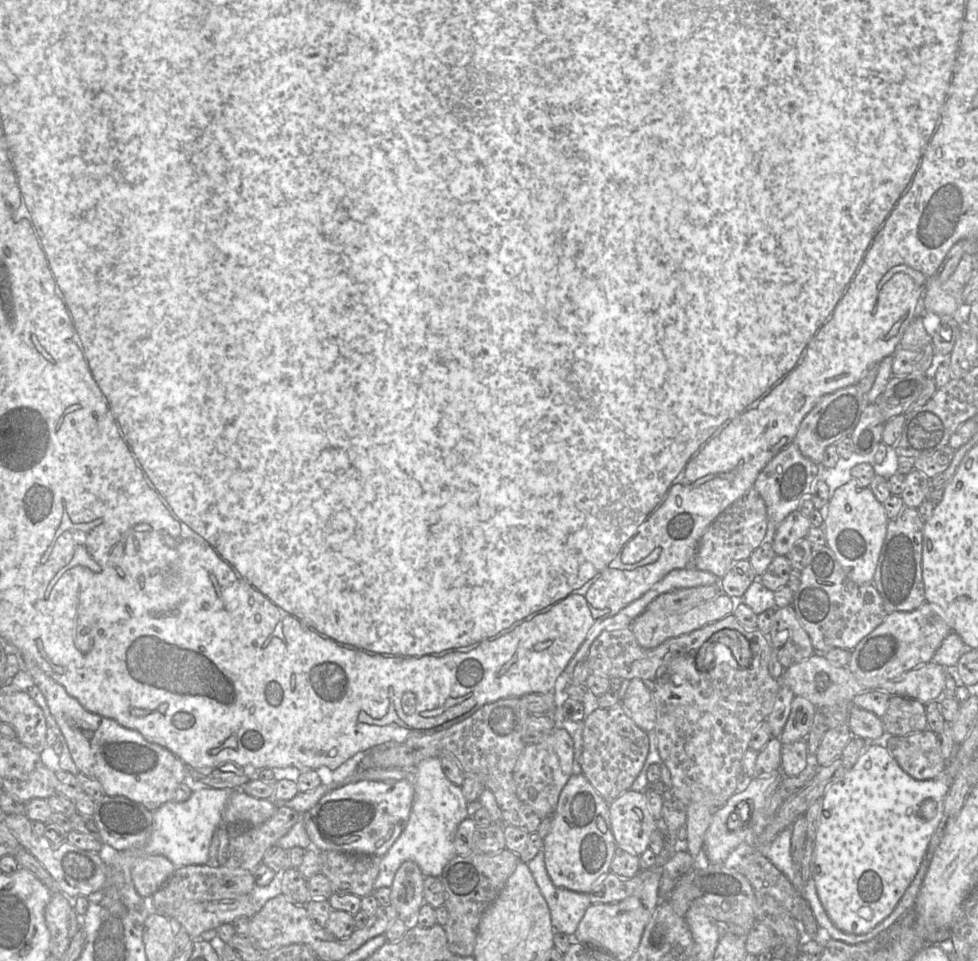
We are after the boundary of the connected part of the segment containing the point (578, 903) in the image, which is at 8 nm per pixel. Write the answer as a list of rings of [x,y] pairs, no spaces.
[[[540,850],[527,865],[547,902],[554,931],[573,935],[586,909],[591,905],[589,893],[556,887],[546,870],[543,850]]]

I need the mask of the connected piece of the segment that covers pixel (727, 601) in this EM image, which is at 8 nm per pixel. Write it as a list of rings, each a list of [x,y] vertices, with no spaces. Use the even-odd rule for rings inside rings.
[[[721,593],[714,599],[679,614],[654,613],[650,610],[644,610],[633,620],[630,627],[639,645],[646,649],[652,649],[669,638],[688,634],[733,614],[735,606],[740,603],[741,597],[730,597]]]

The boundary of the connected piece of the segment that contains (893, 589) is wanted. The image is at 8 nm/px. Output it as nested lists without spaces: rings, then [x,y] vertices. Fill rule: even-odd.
[[[905,506],[900,514],[888,521],[887,534],[876,566],[873,583],[888,613],[913,611],[925,602],[922,579],[923,529],[925,522],[917,508]]]

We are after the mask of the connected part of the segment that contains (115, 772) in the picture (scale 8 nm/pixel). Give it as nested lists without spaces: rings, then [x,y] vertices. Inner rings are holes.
[[[19,653],[22,669],[31,675],[44,695],[79,772],[98,780],[107,796],[124,796],[152,812],[174,800],[177,787],[187,777],[187,766],[176,755],[159,744],[149,742],[138,731],[90,712],[47,675],[36,660],[28,654]]]

